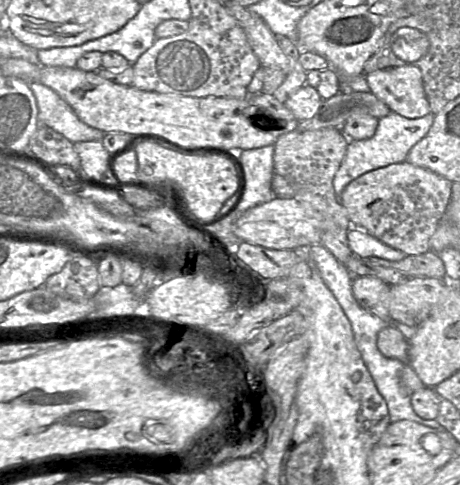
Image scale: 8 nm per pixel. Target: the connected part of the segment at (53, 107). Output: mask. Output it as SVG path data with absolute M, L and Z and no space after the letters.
M28 83L37 101L40 126L59 132L70 142L101 141L106 133L82 122L72 108L51 88Z

